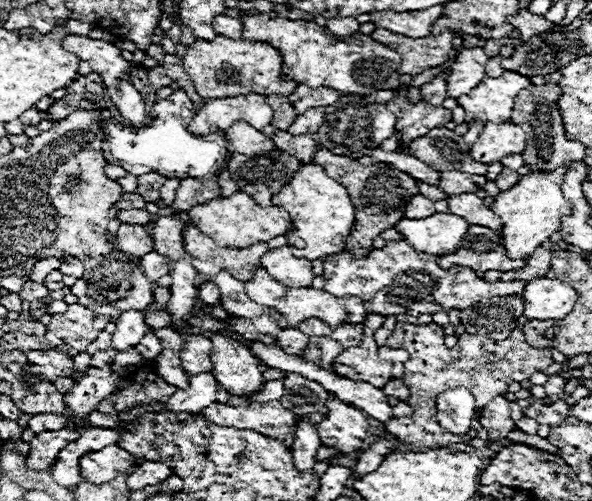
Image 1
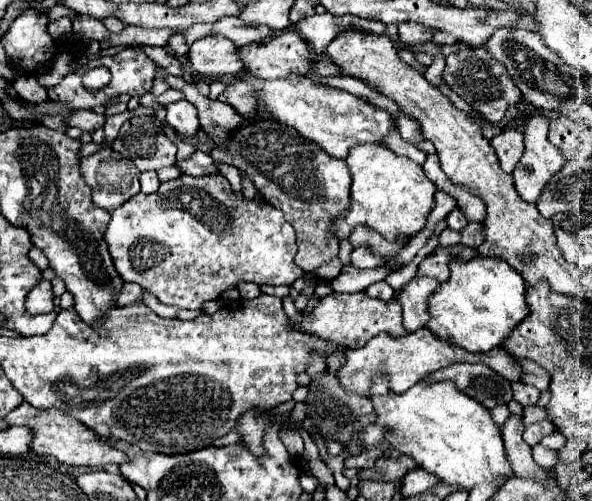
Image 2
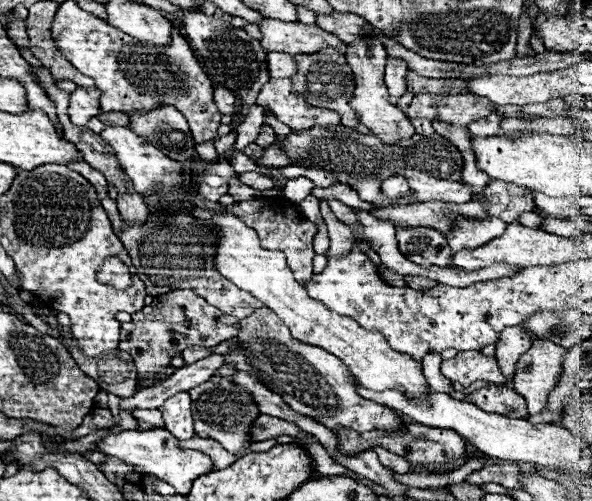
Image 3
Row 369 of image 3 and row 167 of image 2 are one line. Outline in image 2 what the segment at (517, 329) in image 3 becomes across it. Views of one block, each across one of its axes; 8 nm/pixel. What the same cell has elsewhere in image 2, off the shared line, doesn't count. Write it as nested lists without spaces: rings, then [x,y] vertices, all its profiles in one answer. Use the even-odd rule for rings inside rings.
[[[506,128],[506,130],[502,130],[502,134],[494,136],[490,140],[490,144],[496,150],[496,156],[500,160],[500,168],[506,174],[512,174],[512,170],[516,168],[518,160],[524,154],[524,134],[520,130]]]

